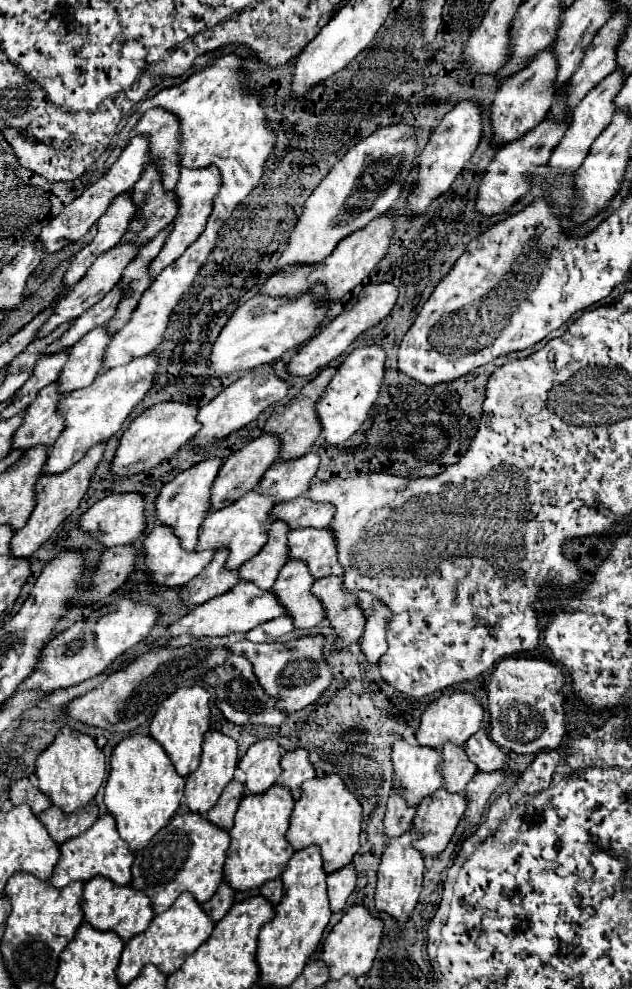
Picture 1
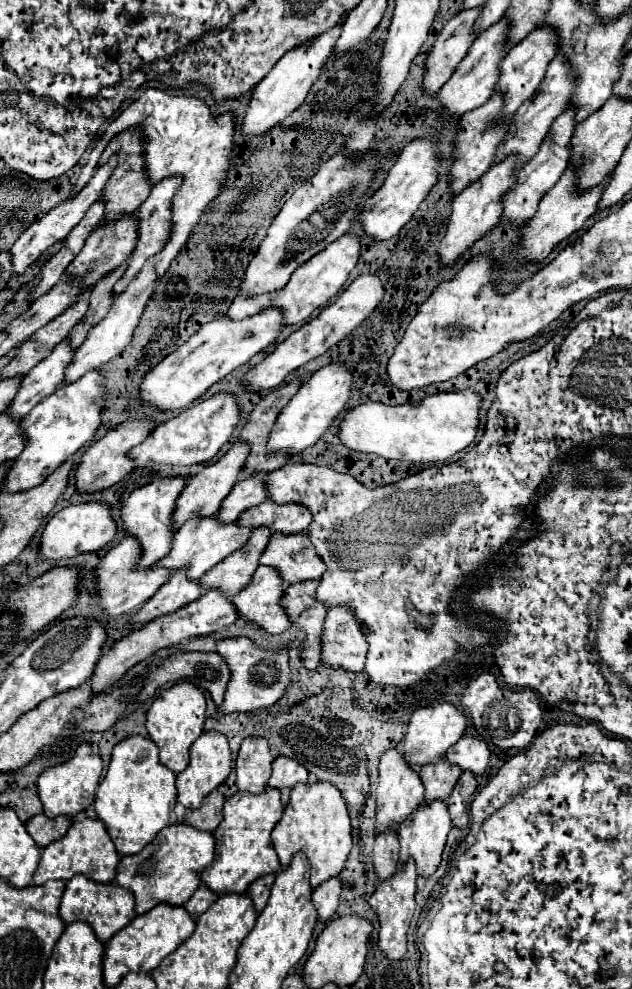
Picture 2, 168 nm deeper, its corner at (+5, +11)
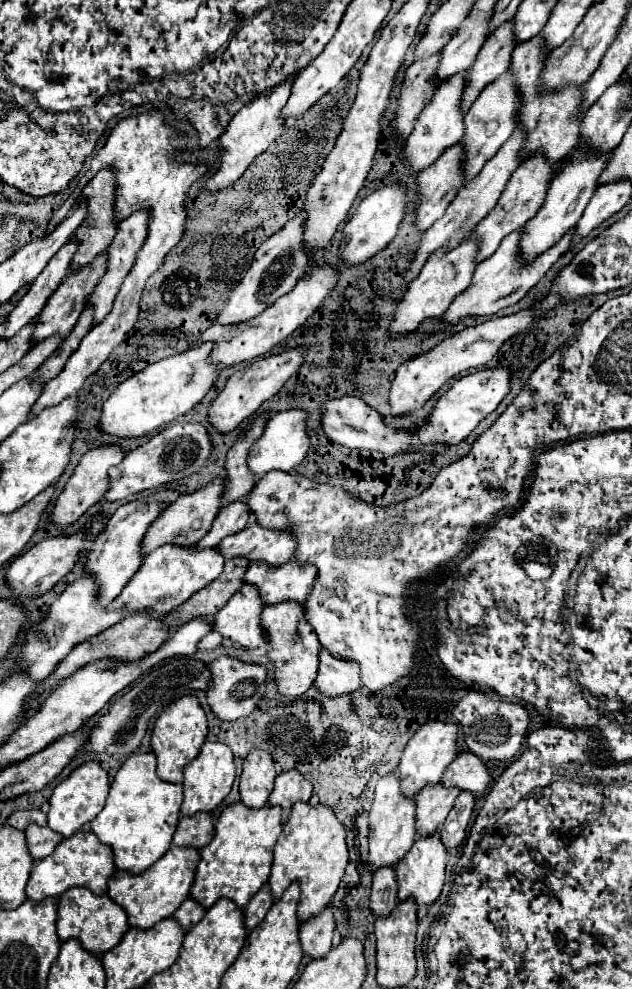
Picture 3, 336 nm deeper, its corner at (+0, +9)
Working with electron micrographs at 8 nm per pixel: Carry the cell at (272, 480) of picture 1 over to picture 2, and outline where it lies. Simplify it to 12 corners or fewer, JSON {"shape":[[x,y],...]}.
{"shape":[[262,473],[240,479],[220,505],[220,523],[268,499]]}

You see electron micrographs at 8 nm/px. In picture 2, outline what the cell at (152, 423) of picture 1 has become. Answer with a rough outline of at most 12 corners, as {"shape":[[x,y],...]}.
{"shape":[[128,419],[92,443],[76,469],[76,491],[116,485],[134,463],[126,453],[154,429]]}

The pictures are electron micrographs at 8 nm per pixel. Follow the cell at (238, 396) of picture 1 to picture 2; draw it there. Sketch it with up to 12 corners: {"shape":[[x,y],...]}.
{"shape":[[218,393],[158,425],[134,469],[210,461],[238,423]]}

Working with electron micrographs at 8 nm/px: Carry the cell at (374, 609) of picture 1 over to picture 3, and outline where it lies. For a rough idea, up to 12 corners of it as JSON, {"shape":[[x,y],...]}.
{"shape":[[323,647],[315,687],[329,697],[361,687],[355,661]]}

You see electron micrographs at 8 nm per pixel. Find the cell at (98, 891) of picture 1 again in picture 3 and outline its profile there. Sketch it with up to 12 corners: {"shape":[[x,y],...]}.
{"shape":[[71,887],[59,897],[57,933],[103,955],[129,921],[107,895]]}

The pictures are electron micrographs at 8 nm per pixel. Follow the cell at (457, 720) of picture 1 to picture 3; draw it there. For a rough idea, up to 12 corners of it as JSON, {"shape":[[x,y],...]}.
{"shape":[[427,721],[403,751],[405,795],[441,781],[457,755],[455,723]]}

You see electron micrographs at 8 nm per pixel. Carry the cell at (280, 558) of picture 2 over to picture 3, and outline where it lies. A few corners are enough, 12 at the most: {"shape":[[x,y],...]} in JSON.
{"shape":[[251,561],[245,581],[265,603],[305,601],[317,579],[313,563],[273,567]]}

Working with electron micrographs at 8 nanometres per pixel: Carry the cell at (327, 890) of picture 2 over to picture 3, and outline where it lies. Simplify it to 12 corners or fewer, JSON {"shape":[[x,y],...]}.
{"shape":[[335,907],[299,927],[301,945],[311,957],[331,949],[335,931]]}

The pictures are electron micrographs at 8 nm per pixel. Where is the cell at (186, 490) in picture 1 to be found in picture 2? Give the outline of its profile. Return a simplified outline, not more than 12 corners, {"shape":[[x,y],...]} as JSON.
{"shape":[[154,479],[122,501],[124,531],[140,543],[136,569],[172,547],[170,519],[186,479]]}

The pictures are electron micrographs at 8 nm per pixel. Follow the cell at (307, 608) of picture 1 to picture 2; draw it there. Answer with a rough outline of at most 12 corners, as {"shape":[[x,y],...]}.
{"shape":[[260,565],[232,603],[270,635],[292,625],[276,569]]}

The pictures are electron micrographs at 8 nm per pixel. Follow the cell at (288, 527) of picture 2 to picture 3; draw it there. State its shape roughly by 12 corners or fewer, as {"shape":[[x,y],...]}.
{"shape":[[257,521],[217,547],[225,557],[261,559],[277,567],[297,549],[289,529]]}

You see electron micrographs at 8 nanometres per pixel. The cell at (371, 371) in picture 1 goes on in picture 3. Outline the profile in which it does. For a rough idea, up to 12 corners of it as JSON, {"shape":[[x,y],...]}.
{"shape":[[307,411],[271,415],[249,451],[257,475],[291,471],[309,453]]}

